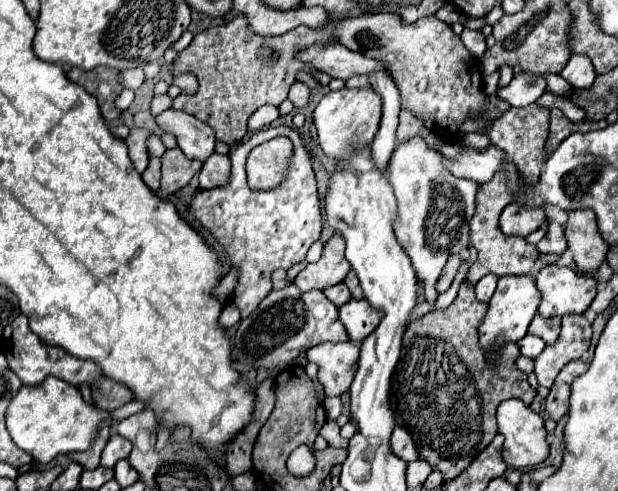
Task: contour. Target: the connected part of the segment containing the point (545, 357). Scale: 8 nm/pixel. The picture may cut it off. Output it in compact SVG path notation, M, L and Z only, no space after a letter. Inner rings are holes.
M567 314L563 318L559 340L553 346L545 346L545 350L535 358L535 374L539 384L551 388L561 368L589 350L589 342L591 322L581 314Z

